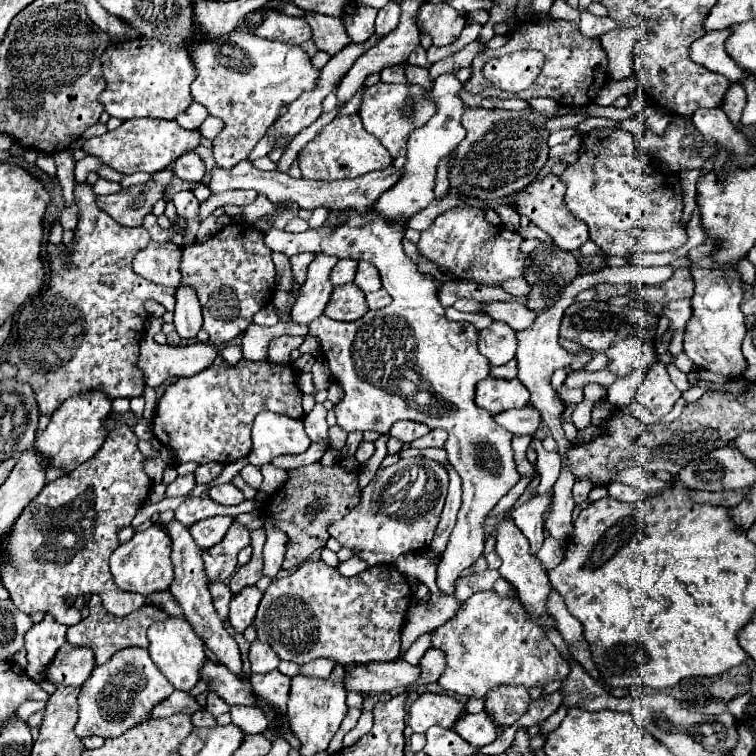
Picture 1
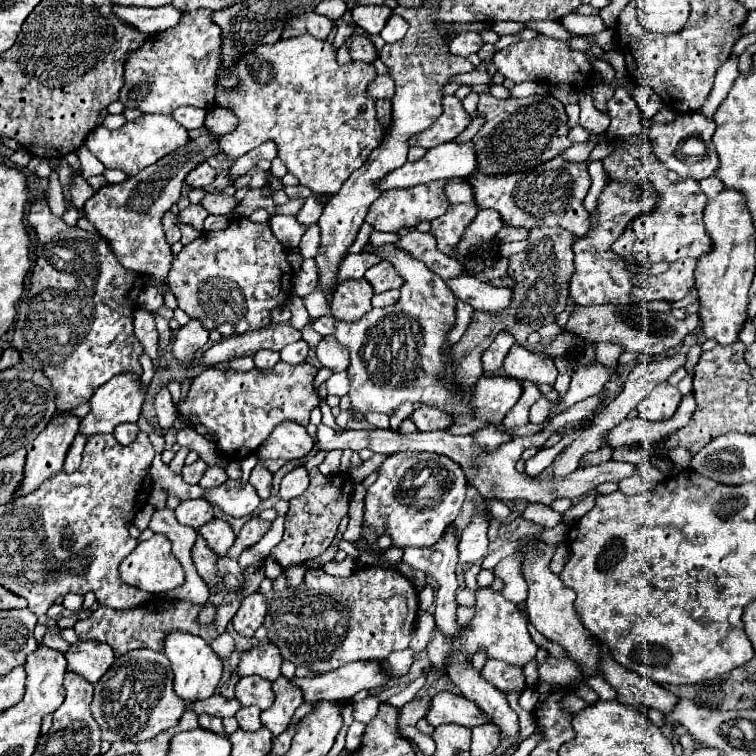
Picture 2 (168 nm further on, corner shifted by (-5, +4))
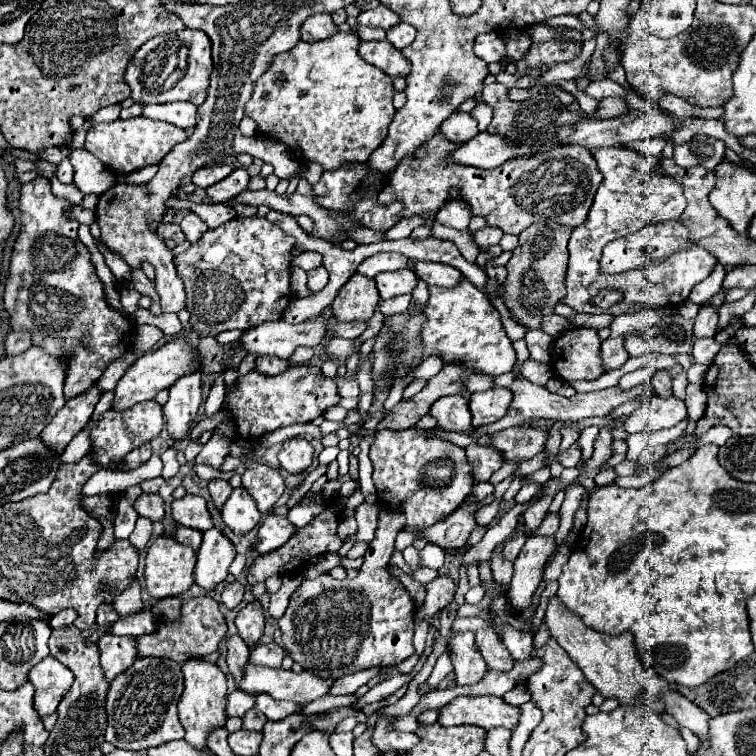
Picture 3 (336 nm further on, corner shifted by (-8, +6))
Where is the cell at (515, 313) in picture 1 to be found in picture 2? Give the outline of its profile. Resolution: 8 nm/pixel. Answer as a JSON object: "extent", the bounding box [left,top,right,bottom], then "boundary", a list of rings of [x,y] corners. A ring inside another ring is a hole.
{"extent":[445,276,513,312],"boundary":[[[457,276],[451,280],[445,280],[445,284],[455,294],[455,298],[473,306],[473,310],[501,312],[511,304],[513,292],[509,288],[497,288],[497,286],[479,282],[473,276]]]}

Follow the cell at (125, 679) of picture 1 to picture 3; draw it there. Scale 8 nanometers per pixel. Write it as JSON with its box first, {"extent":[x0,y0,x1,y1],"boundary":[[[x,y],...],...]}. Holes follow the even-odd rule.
{"extent":[106,658,184,750],"boundary":[[[136,658],[134,664],[110,682],[106,696],[106,742],[124,750],[148,750],[168,740],[184,738],[176,704],[182,696],[184,678],[180,664],[166,658]]]}

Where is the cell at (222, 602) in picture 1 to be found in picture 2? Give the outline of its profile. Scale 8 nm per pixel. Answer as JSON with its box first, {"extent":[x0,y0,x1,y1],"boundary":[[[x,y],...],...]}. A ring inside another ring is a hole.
{"extent":[193,534,217,586],"boundary":[[[197,534],[197,540],[195,540],[195,546],[193,546],[193,564],[199,572],[199,576],[209,584],[209,586],[215,586],[217,580],[215,580],[215,566],[217,566],[217,554],[213,554],[213,550],[209,550],[205,538],[201,538],[201,534]]]}

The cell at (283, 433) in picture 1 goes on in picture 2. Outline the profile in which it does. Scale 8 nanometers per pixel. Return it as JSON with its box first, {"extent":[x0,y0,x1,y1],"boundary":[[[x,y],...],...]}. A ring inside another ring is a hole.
{"extent":[257,422,313,462],"boundary":[[[283,422],[265,440],[263,448],[257,452],[257,458],[259,460],[283,458],[289,462],[305,458],[311,452],[311,448],[313,448],[313,438],[305,432],[303,426],[295,422]]]}

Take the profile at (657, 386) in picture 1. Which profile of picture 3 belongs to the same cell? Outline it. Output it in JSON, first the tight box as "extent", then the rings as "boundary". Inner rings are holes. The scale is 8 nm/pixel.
{"extent":[624,394,686,434],"boundary":[[[674,394],[668,398],[662,396],[652,396],[646,402],[642,402],[642,406],[638,406],[626,420],[624,428],[626,432],[634,434],[634,432],[642,432],[644,428],[650,430],[662,430],[662,428],[670,428],[676,426],[678,422],[682,422],[686,418],[686,406],[684,400],[676,398]]]}

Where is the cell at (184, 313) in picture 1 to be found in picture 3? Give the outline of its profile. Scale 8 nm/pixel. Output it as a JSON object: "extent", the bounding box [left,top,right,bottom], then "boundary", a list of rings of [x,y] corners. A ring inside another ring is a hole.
{"extent":[164,372,202,440],"boundary":[[[190,372],[170,386],[170,398],[164,404],[168,432],[174,440],[186,438],[202,404],[200,372]]]}

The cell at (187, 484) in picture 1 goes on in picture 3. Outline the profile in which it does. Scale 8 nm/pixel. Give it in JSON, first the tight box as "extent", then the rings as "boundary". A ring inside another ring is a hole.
{"extent":[194,434,230,468],"boundary":[[[214,434],[202,446],[202,452],[196,456],[194,464],[206,464],[206,466],[212,466],[212,468],[220,468],[222,462],[224,462],[224,456],[228,456],[228,442],[230,442],[230,438]]]}

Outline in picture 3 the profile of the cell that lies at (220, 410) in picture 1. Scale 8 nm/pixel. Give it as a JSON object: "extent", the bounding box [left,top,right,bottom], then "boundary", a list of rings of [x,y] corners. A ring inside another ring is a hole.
{"extent":[222,366,338,440],"boundary":[[[292,366],[278,376],[264,376],[256,370],[240,376],[234,390],[226,390],[222,408],[232,416],[236,434],[242,440],[258,440],[262,434],[272,432],[282,426],[312,422],[316,416],[324,414],[326,408],[338,404],[338,390],[334,380],[326,380],[316,366]]]}

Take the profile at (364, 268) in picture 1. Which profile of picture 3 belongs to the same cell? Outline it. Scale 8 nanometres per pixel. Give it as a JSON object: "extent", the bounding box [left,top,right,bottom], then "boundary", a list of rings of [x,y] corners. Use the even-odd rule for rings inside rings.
{"extent":[374,268,418,300],"boundary":[[[402,268],[396,272],[380,272],[374,280],[378,284],[378,292],[380,292],[382,300],[400,296],[400,294],[410,294],[414,290],[414,286],[418,284],[416,274],[408,268]]]}

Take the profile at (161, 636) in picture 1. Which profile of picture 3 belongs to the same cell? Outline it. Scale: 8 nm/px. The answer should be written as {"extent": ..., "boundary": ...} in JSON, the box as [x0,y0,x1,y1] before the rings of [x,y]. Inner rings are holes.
{"extent":[178,658,226,748],"boundary":[[[188,658],[186,662],[182,662],[182,674],[184,674],[184,692],[178,702],[178,712],[182,726],[186,728],[184,738],[196,748],[206,748],[208,732],[226,722],[224,714],[226,676],[214,662],[206,662],[204,658]]]}

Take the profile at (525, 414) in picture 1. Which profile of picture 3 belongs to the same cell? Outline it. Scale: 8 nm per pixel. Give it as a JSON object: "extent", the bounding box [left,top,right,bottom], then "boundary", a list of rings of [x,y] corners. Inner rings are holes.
{"extent":[600,338,628,372],"boundary":[[[608,338],[608,340],[604,340],[600,356],[602,356],[604,372],[618,370],[628,360],[628,352],[624,350],[624,340],[622,338]]]}

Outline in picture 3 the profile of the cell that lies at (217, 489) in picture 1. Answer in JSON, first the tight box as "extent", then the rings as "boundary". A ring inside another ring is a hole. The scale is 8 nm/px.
{"extent":[222,486,260,534],"boundary":[[[244,486],[234,488],[222,508],[224,524],[238,534],[248,532],[260,522],[260,510],[256,506],[256,500],[246,492]]]}

